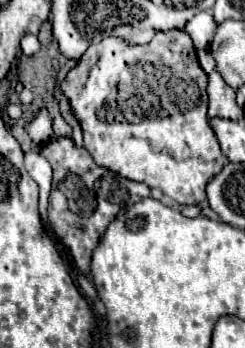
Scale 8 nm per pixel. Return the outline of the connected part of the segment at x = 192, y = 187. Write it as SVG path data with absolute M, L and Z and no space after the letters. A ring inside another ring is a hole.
M172 29L158 31L146 45L130 47L118 37L90 45L64 79L62 91L70 99L72 111L82 125L84 147L100 167L160 189L180 205L200 205L206 201L206 185L228 163L208 125L206 83L208 77L196 59L190 37L180 29Z

